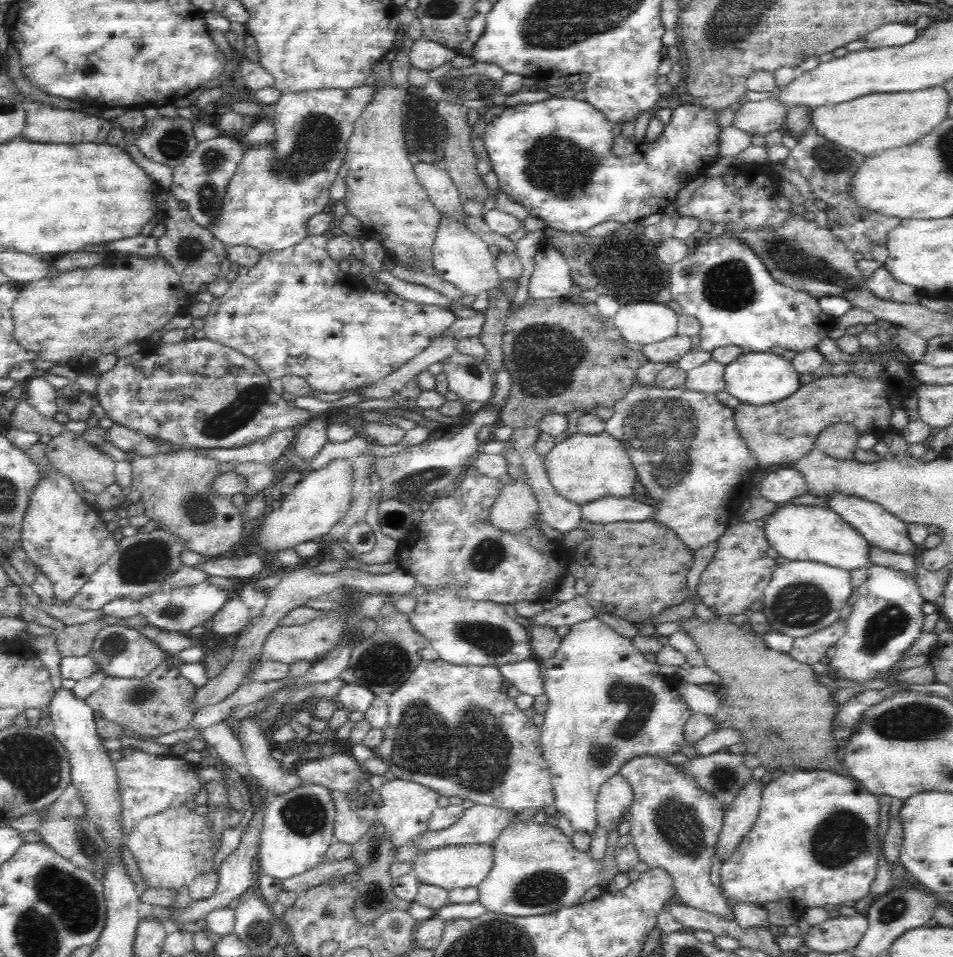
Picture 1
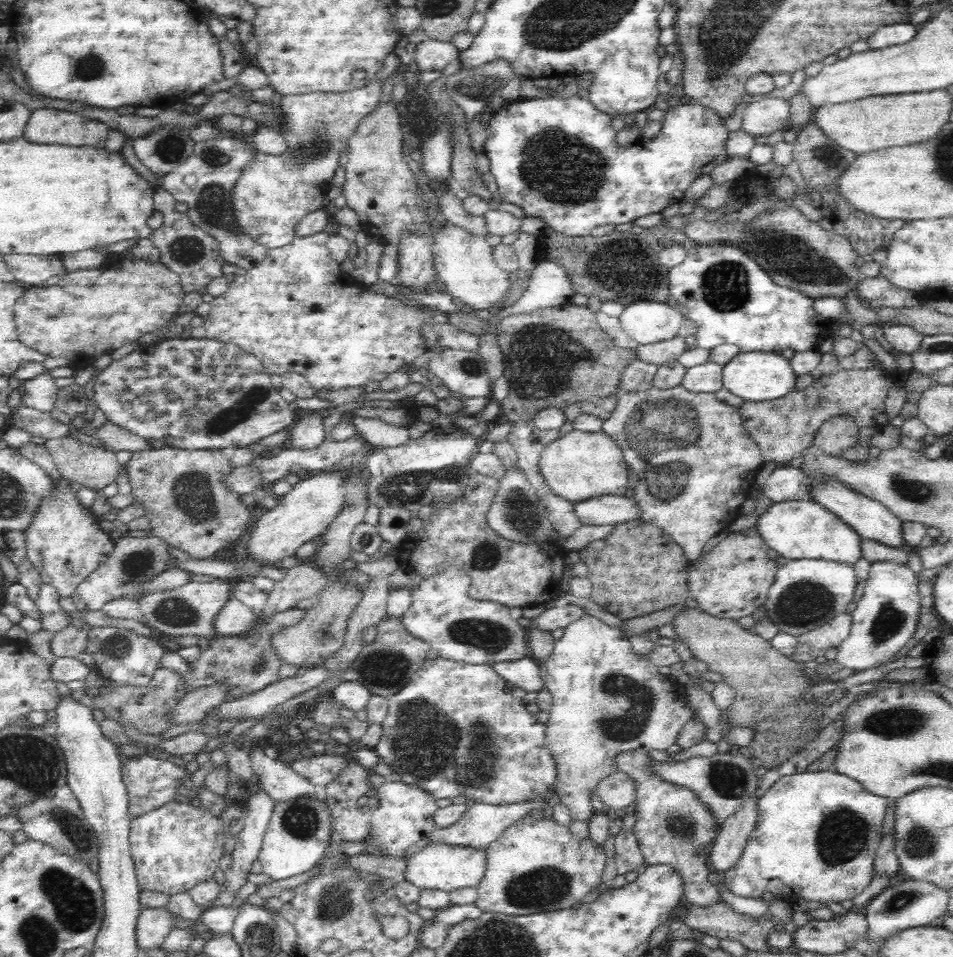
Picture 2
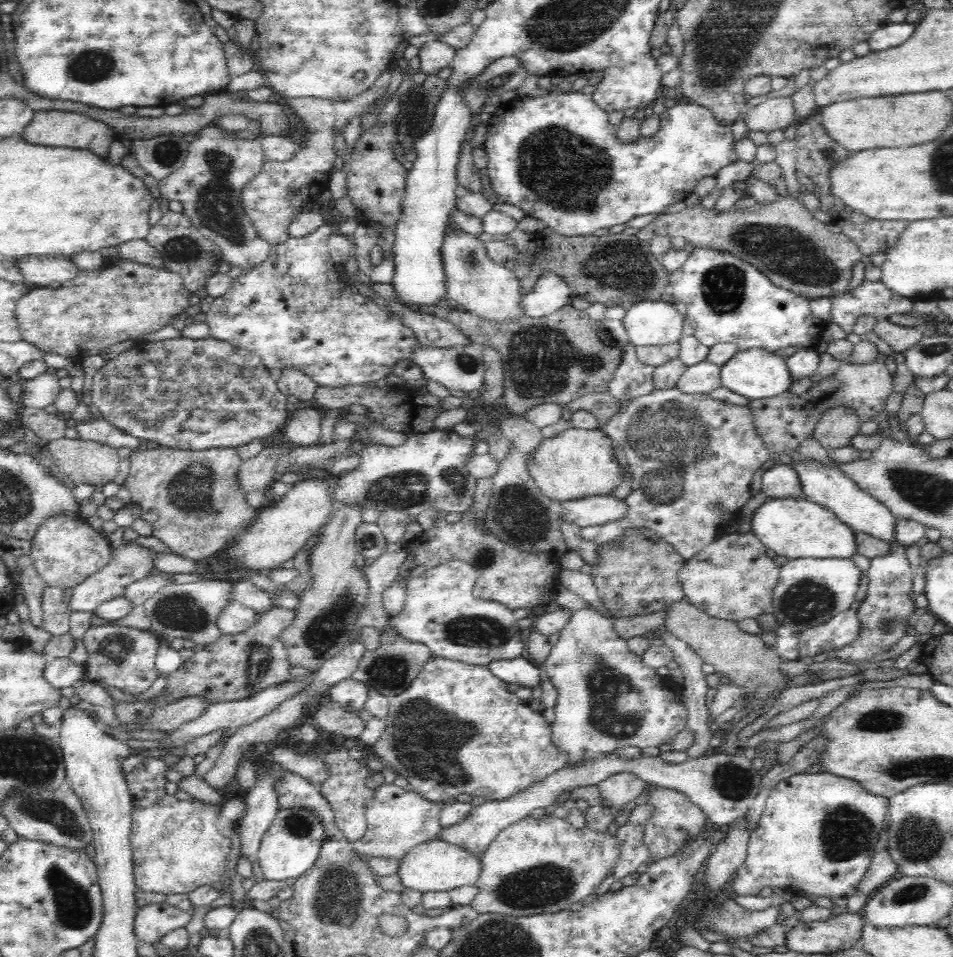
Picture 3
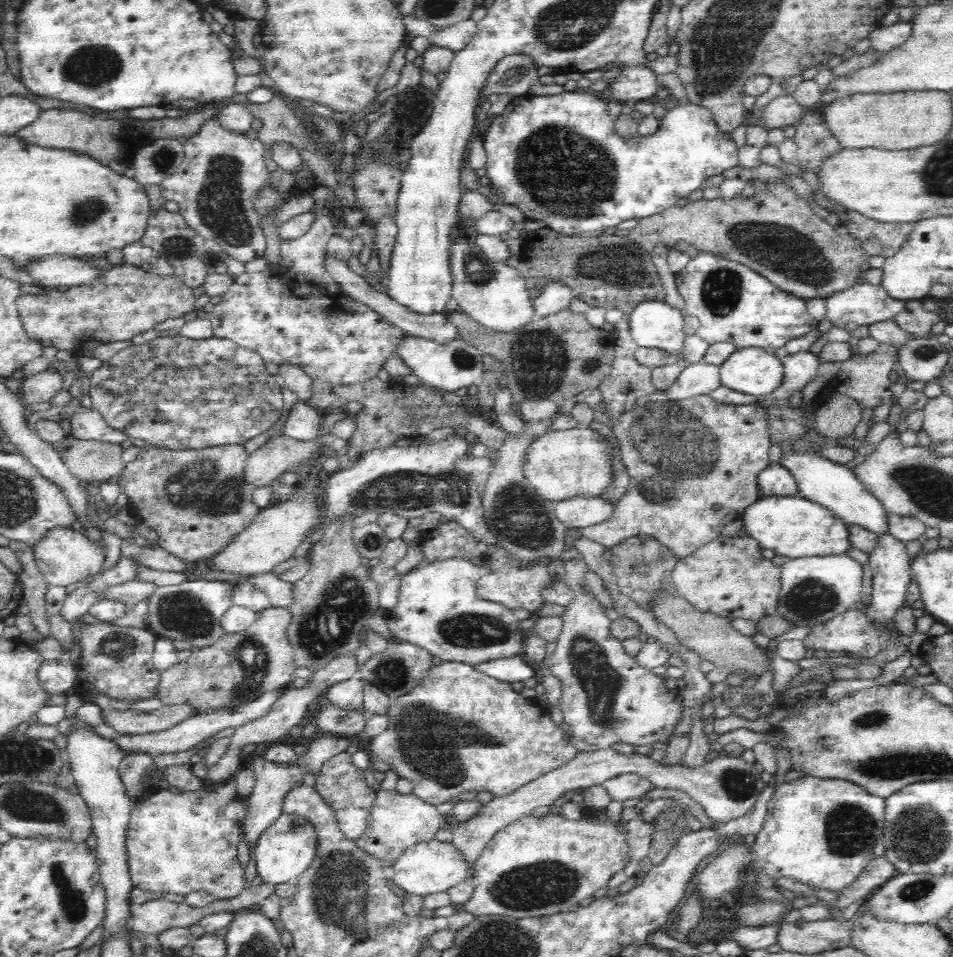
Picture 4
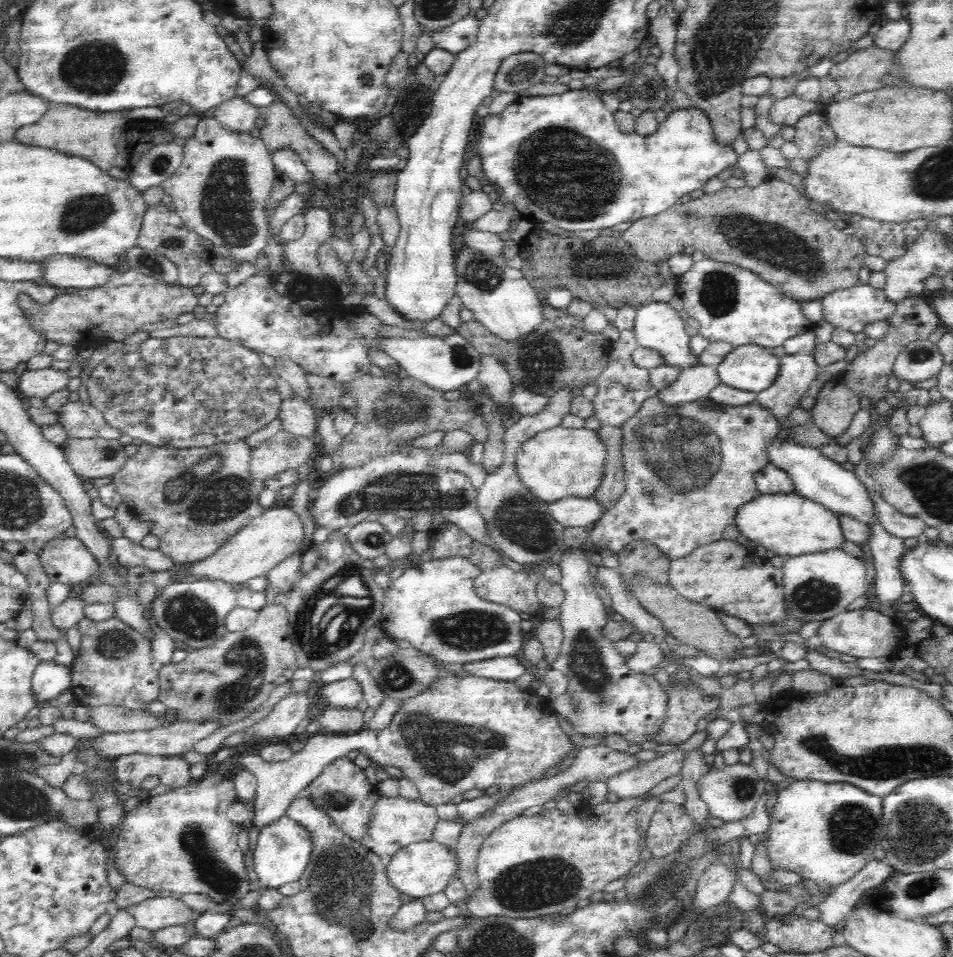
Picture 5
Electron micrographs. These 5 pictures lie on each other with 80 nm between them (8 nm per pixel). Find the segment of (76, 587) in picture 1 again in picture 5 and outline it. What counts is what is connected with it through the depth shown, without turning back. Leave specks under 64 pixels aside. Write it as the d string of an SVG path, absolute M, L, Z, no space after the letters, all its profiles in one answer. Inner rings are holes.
M66 533L60 537L52 535L52 538L49 536L44 538L44 546L37 556L50 583L58 582L72 586L99 571L100 563L96 561L96 557L86 548L86 545L77 536L66 536Z

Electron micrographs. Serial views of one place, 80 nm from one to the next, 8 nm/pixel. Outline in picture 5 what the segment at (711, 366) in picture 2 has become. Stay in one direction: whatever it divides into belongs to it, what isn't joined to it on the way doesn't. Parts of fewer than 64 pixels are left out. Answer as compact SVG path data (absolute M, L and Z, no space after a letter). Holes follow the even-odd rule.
M699 363L697 366L682 369L678 378L659 391L657 397L668 406L676 406L709 396L719 384L717 368Z

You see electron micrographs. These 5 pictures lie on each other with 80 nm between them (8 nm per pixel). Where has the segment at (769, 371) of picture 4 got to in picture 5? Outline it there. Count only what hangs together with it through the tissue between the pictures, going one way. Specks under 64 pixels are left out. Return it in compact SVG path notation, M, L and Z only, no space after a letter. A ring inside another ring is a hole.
M738 346L718 366L719 382L757 395L776 382L780 358L760 346Z

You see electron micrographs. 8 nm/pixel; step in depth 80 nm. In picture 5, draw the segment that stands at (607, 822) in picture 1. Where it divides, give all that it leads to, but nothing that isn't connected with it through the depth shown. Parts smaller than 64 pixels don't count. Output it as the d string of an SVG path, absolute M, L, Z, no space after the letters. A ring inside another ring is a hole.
M675 746L670 751L661 753L652 762L644 762L640 768L622 772L606 781L608 791L620 800L634 799L645 795L659 782L674 777L681 772L686 751Z

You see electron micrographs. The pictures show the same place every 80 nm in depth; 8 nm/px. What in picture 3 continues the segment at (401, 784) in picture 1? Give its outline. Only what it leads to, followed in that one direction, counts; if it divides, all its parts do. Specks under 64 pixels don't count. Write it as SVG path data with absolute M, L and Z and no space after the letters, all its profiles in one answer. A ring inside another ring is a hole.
M384 784L373 790L374 799L371 807L365 813L367 832L359 842L352 843L353 852L359 857L400 858L411 852L416 846L435 840L443 828L439 824L440 806L410 789L402 789L396 784Z

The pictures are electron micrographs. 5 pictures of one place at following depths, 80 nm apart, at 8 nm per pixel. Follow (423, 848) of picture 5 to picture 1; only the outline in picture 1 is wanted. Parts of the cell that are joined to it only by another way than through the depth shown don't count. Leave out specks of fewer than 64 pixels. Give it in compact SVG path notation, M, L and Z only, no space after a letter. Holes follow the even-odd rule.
M494 844L446 846L421 854L413 862L413 875L419 884L432 884L444 890L477 887L494 866Z

